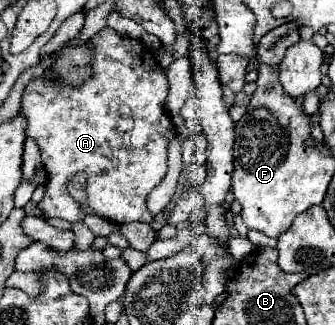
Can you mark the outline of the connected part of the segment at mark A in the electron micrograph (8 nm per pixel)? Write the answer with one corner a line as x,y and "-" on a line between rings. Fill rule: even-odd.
104,27
100,33
92,37
92,47
94,75
88,81
84,81
80,89
70,89
60,83
46,83
42,77
30,81
24,89
20,113
28,119
26,133
40,145
42,165
48,175
48,191
44,199
38,203
38,207
44,219
66,219
70,223
82,221
84,211
68,195
66,183
74,173
86,171
90,213
118,225
130,221
152,223
152,215
146,209
146,197
164,179
168,169
168,143
176,137
176,127
172,125
172,119
164,109
164,101
168,99
166,73
156,63
154,53
148,47
144,47
140,39
122,37
108,27

